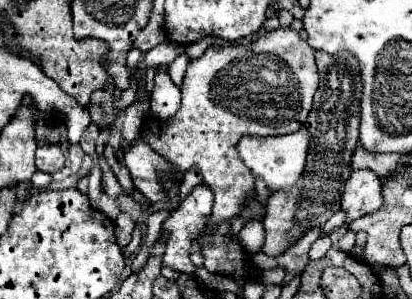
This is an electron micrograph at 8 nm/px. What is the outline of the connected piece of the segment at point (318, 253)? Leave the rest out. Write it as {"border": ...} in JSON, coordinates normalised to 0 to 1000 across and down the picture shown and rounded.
{"border":[[[774,793],[774,799],[755,819],[755,833],[750,833],[750,866],[779,866],[799,833],[803,833],[803,799],[799,799],[799,793]]]}

